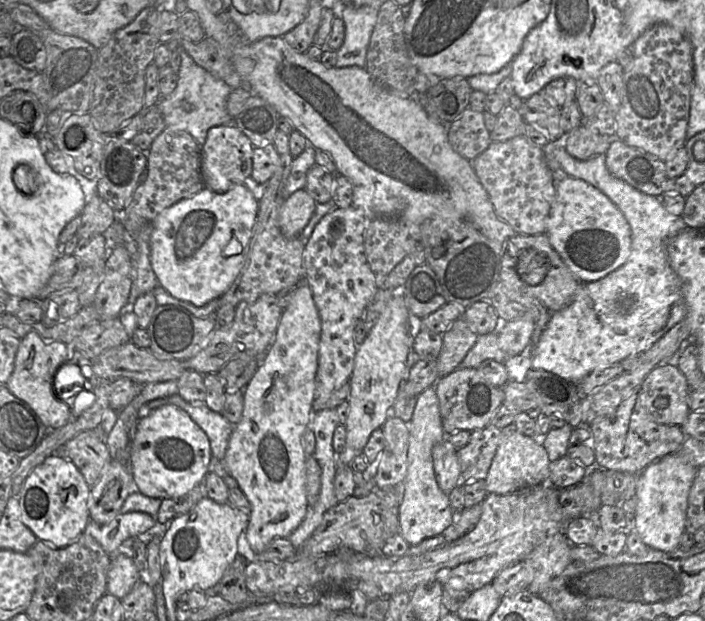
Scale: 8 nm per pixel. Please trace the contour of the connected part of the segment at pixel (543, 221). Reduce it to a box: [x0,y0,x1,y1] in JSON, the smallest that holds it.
[472,135,556,234]

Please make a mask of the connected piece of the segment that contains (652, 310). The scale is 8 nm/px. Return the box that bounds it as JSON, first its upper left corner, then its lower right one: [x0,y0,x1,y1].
[531,146,688,384]

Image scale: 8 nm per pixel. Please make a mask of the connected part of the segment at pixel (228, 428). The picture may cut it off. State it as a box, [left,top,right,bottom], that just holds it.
[139,393,233,462]

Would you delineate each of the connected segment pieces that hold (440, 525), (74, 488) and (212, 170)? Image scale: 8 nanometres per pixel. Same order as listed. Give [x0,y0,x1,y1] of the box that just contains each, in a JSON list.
[[399,386,456,545],[18,454,90,548],[201,123,254,194]]

